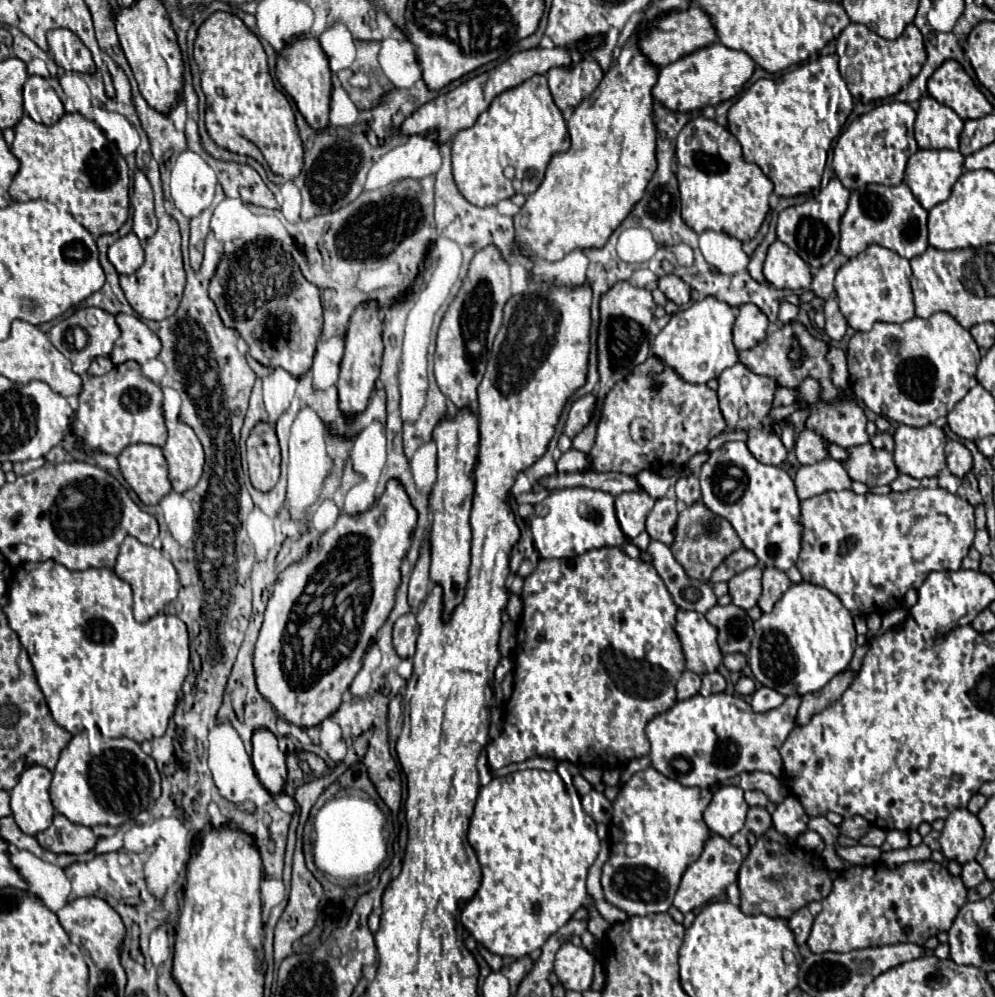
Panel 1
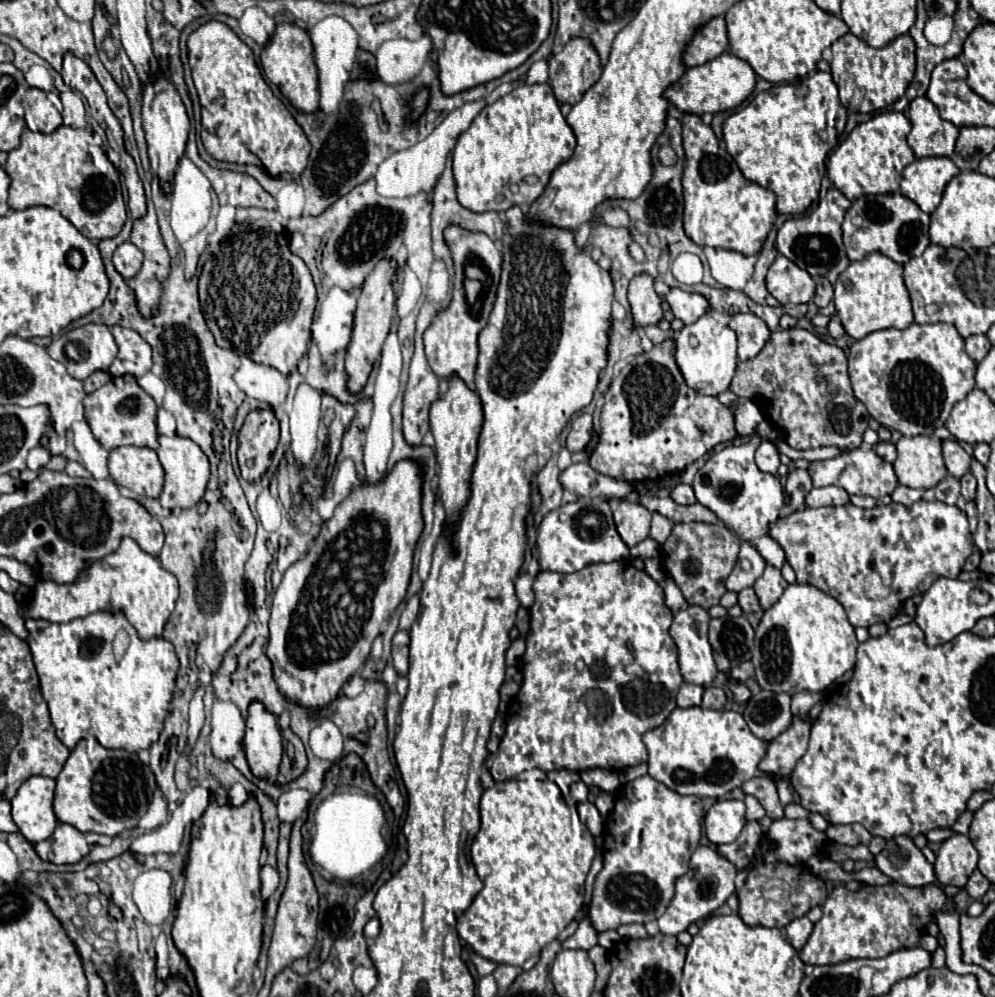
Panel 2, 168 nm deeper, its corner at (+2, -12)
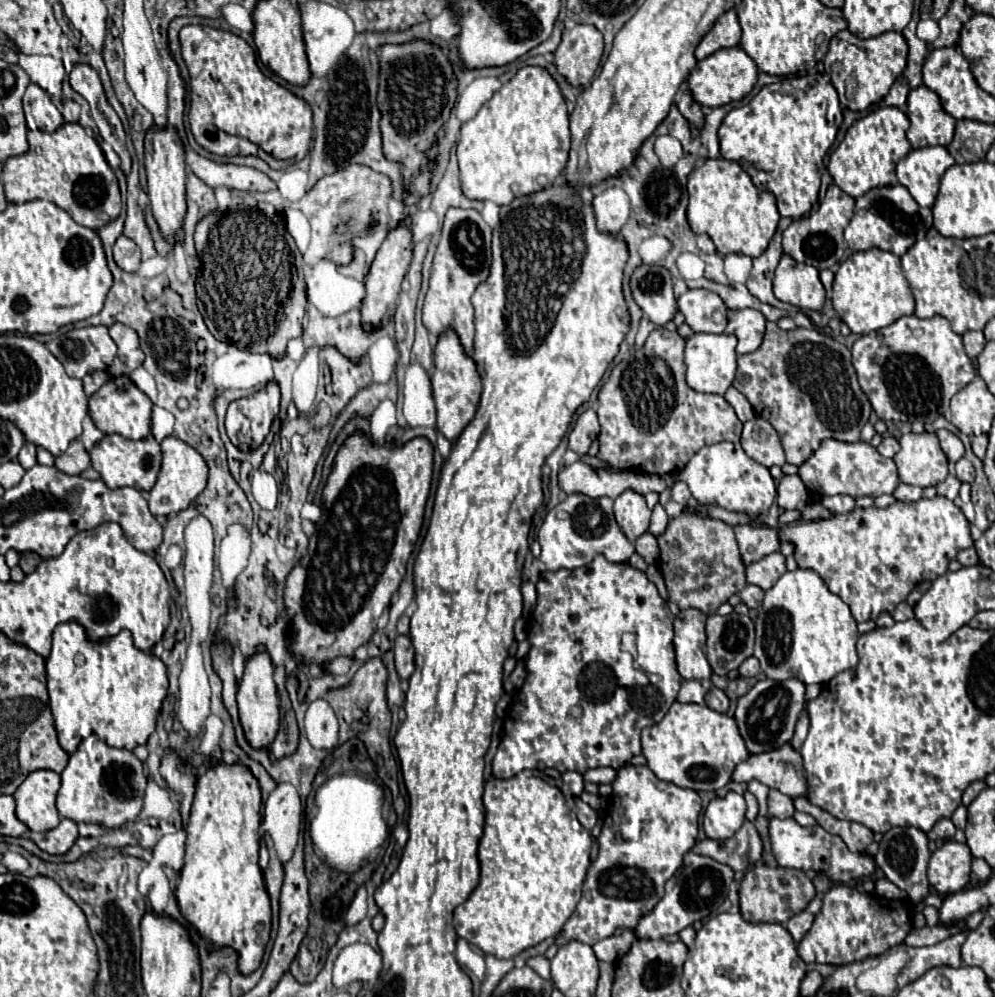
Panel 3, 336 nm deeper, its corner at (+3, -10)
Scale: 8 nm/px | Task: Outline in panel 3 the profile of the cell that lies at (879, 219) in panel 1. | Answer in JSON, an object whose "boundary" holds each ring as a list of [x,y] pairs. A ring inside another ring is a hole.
{"boundary":[[[903,185],[871,189],[855,201],[855,215],[851,223],[845,227],[845,241],[851,251],[867,251],[879,247],[883,251],[891,251],[897,257],[905,255],[913,243],[921,241],[933,225],[931,209],[923,209],[909,195]]]}

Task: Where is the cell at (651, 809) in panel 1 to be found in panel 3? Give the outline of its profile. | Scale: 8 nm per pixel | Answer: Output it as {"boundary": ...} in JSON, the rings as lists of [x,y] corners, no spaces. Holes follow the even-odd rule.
{"boundary":[[[623,765],[617,769],[617,779],[613,781],[613,795],[609,797],[607,809],[603,813],[603,829],[599,835],[599,853],[591,863],[585,883],[583,897],[575,913],[565,923],[557,937],[557,945],[571,939],[593,945],[605,937],[611,937],[615,929],[635,929],[639,919],[649,915],[659,899],[665,895],[665,883],[683,865],[683,855],[695,845],[701,814],[701,798],[693,789],[683,789],[673,783],[665,783],[653,775],[653,771],[643,765]]]}

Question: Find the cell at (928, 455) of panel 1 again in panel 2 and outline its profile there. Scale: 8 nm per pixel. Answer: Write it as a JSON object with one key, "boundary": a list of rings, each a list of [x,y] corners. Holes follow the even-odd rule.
{"boundary":[[[900,437],[896,449],[898,457],[894,461],[894,471],[902,485],[930,489],[948,475],[942,461],[942,441],[938,437]]]}

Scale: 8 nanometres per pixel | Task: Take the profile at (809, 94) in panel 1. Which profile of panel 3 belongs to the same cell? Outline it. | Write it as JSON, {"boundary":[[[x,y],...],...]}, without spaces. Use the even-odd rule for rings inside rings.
{"boundary":[[[827,75],[791,77],[765,85],[747,105],[727,113],[719,127],[721,155],[737,161],[761,191],[771,191],[783,217],[799,219],[817,203],[825,155],[835,143],[843,115]]]}

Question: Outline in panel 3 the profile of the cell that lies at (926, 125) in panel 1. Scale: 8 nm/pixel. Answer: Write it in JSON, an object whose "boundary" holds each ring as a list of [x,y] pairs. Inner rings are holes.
{"boundary":[[[925,85],[911,89],[907,99],[907,117],[911,127],[907,139],[913,149],[941,145],[947,147],[955,133],[955,119],[943,111],[937,95]]]}

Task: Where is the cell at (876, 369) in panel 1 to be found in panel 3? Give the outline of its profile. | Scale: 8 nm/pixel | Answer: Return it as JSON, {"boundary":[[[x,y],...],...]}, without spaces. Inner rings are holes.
{"boundary":[[[939,315],[931,319],[901,317],[883,329],[859,337],[851,353],[859,385],[871,401],[873,411],[879,419],[893,423],[933,423],[949,411],[951,397],[977,375],[973,361],[963,349],[961,335]]]}

